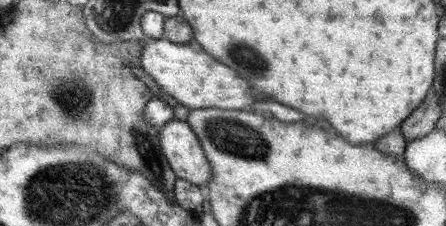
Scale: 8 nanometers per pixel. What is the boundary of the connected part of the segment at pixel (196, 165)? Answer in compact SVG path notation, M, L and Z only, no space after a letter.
M172 120L160 128L160 155L166 157L178 178L188 180L198 187L206 186L213 178L213 166L205 154L201 138L198 138L193 127L182 120Z

